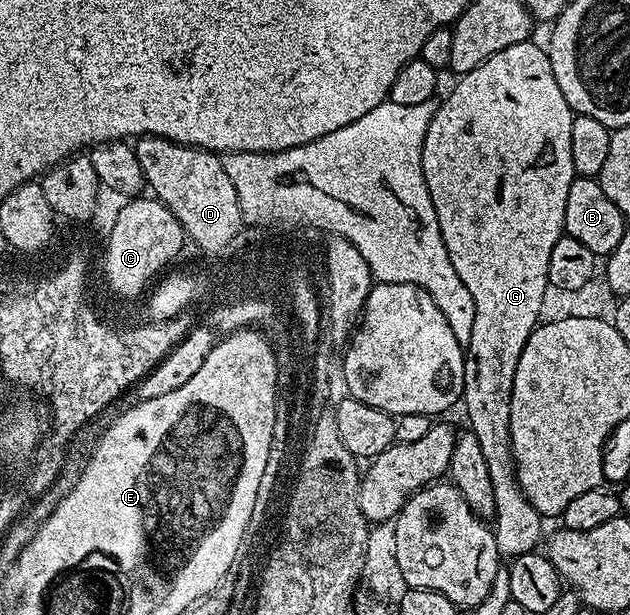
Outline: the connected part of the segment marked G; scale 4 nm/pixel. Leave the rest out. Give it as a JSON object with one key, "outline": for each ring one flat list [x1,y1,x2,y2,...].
{"outline":[[528,39,513,43,513,47,489,55,485,63,462,74,451,94,439,101,439,110,429,123,423,144,423,174,437,211,443,248,475,304,473,335,469,335,463,359,465,383,461,405,467,408,469,432,477,435,489,466,495,504,493,532,497,551,503,559,532,552,545,533,544,518,529,503,515,477,509,431,511,388,517,359,521,359,529,335,541,321,539,312,548,285,549,255,557,239,564,236,565,199,577,175,569,147,573,114,569,103,565,103,565,95,561,95,561,87,557,87,557,79,553,79,546,48,533,42]]}

